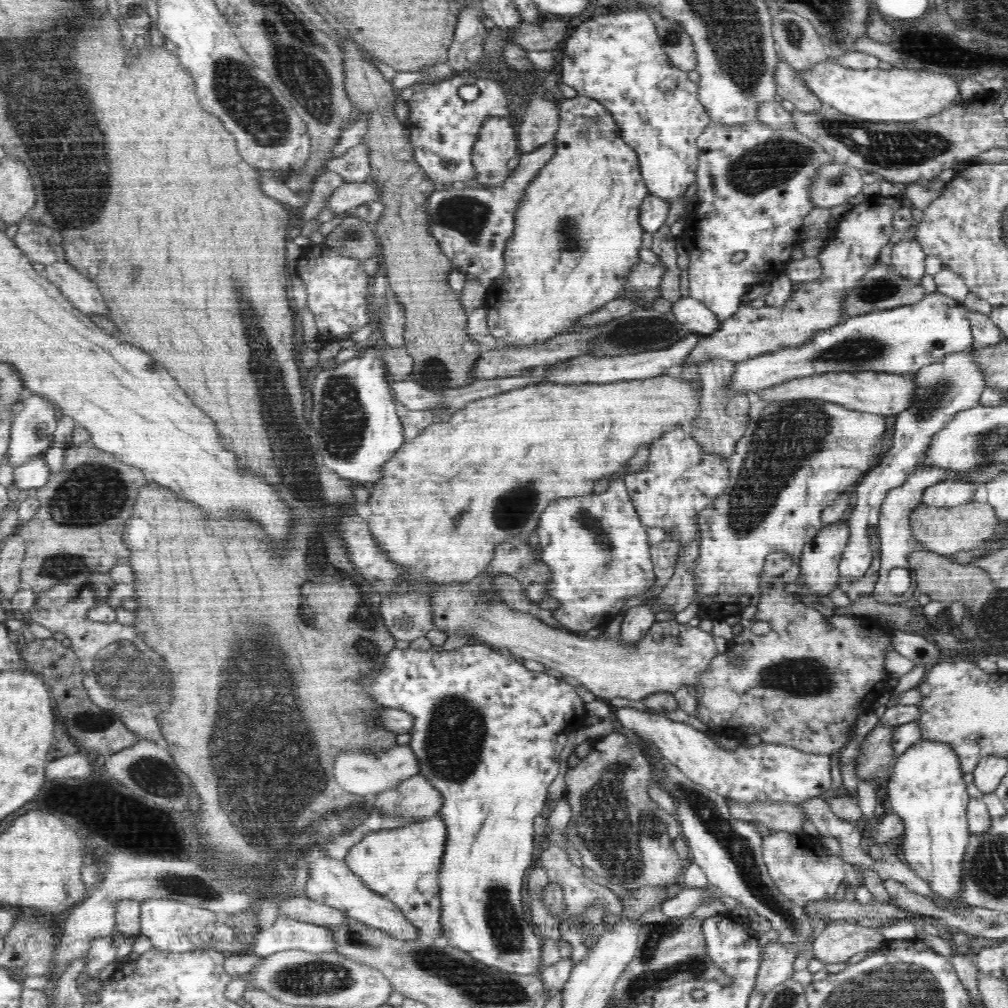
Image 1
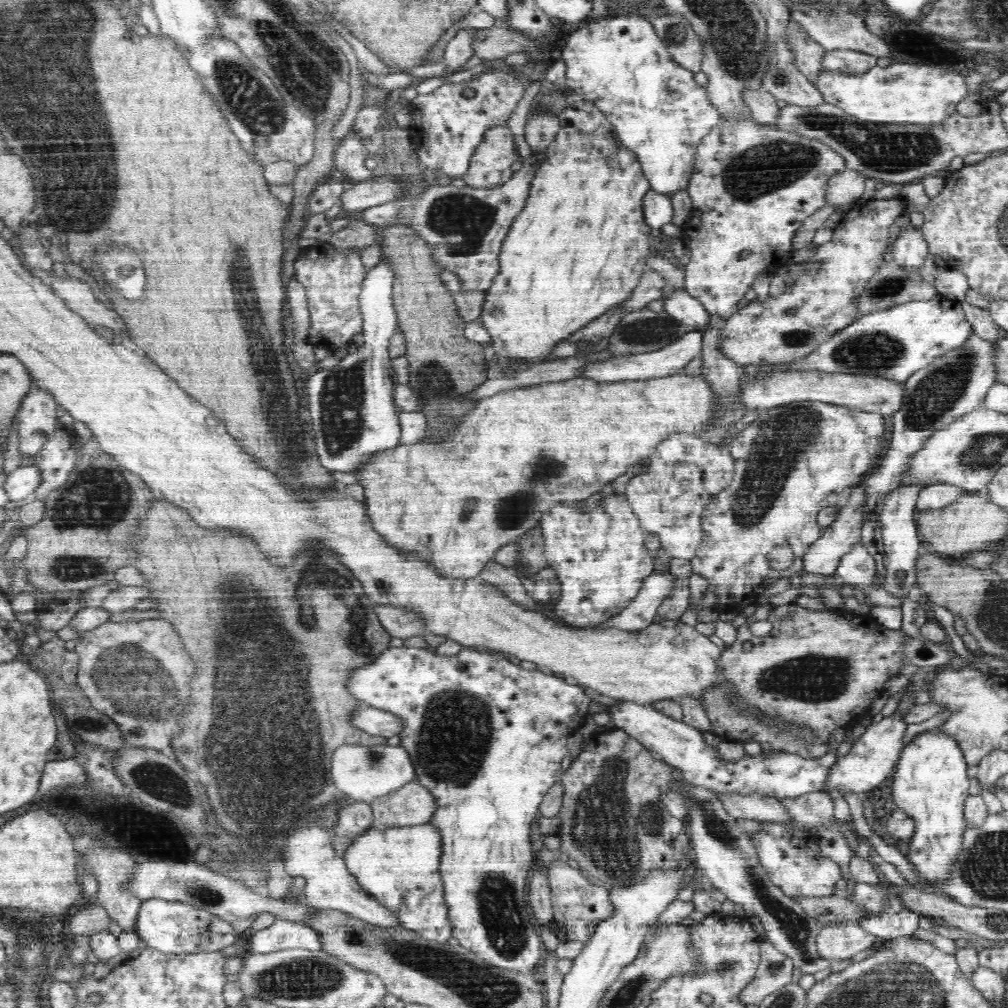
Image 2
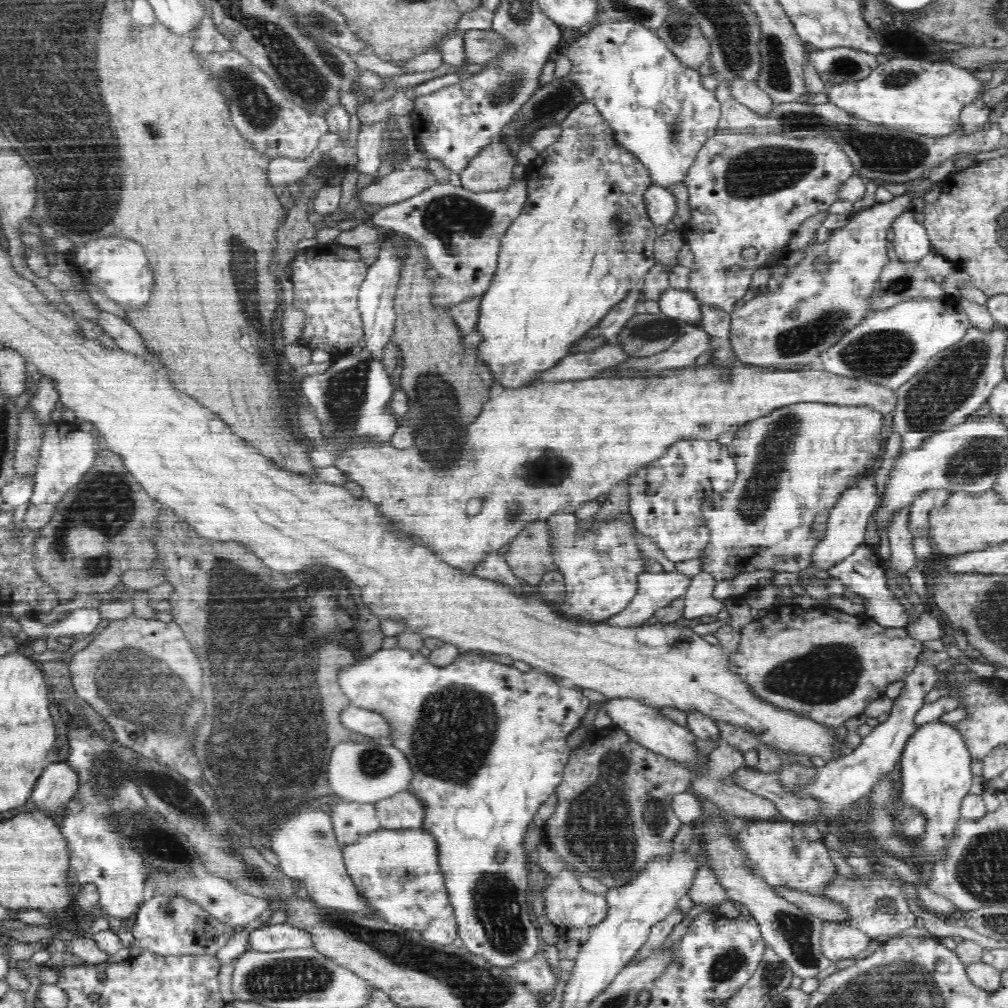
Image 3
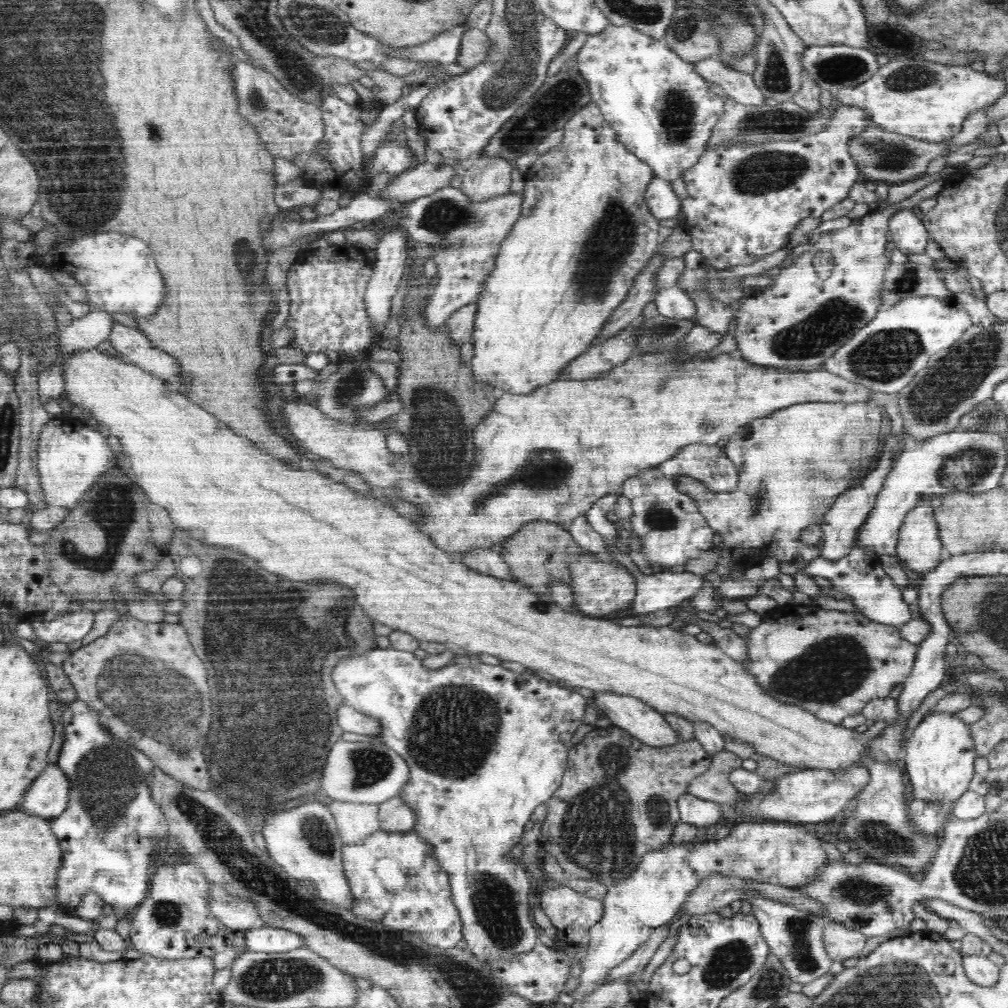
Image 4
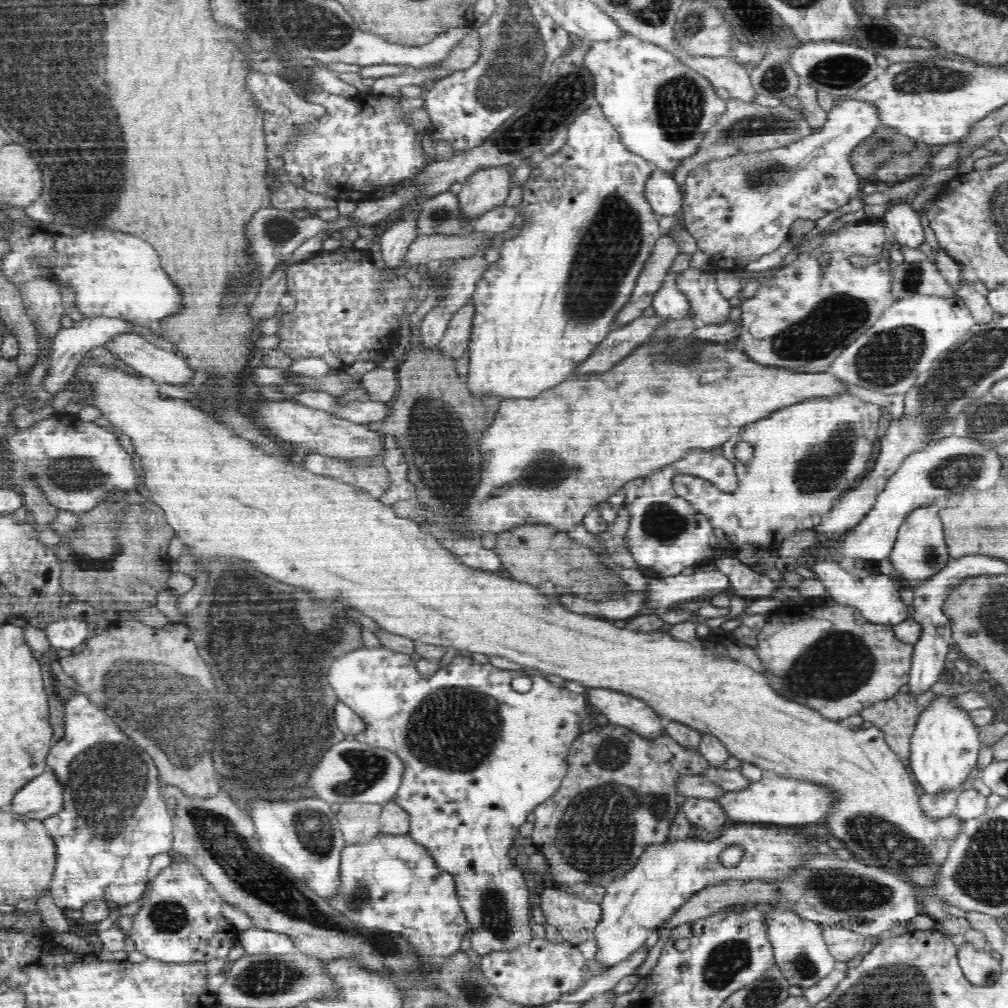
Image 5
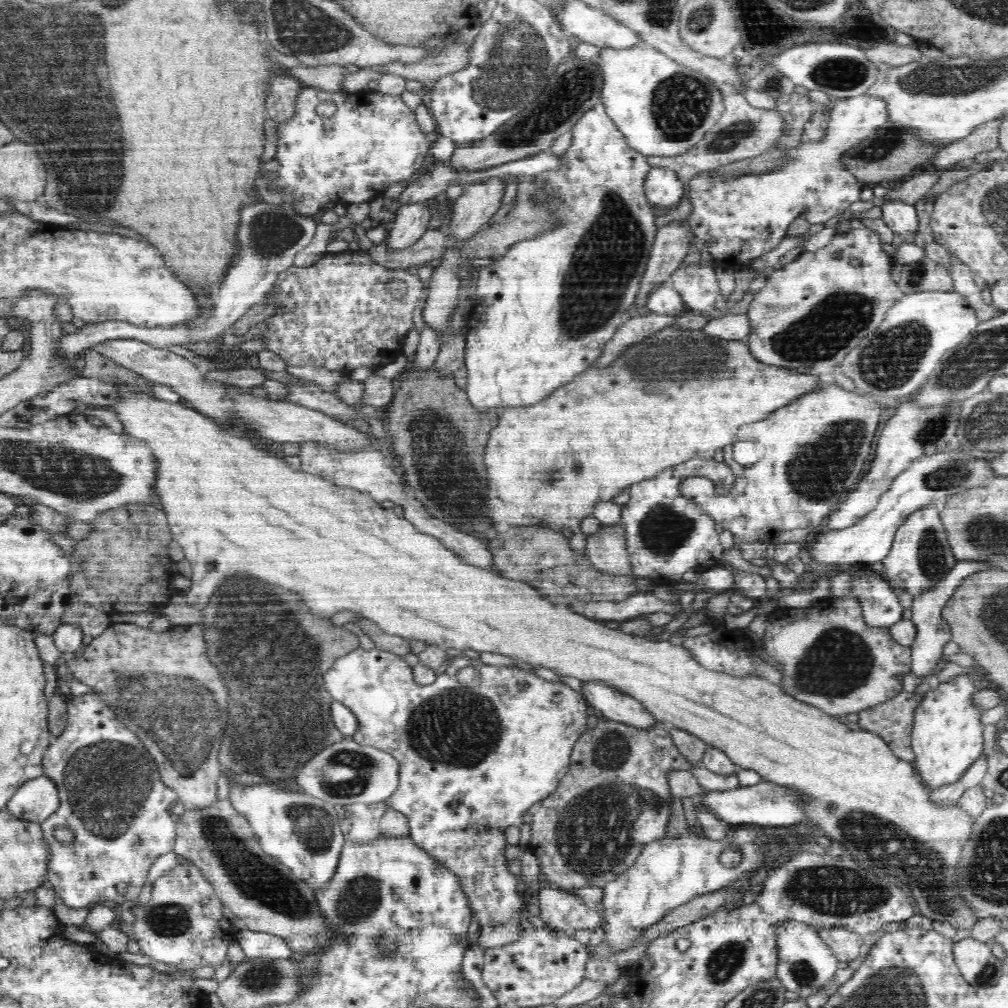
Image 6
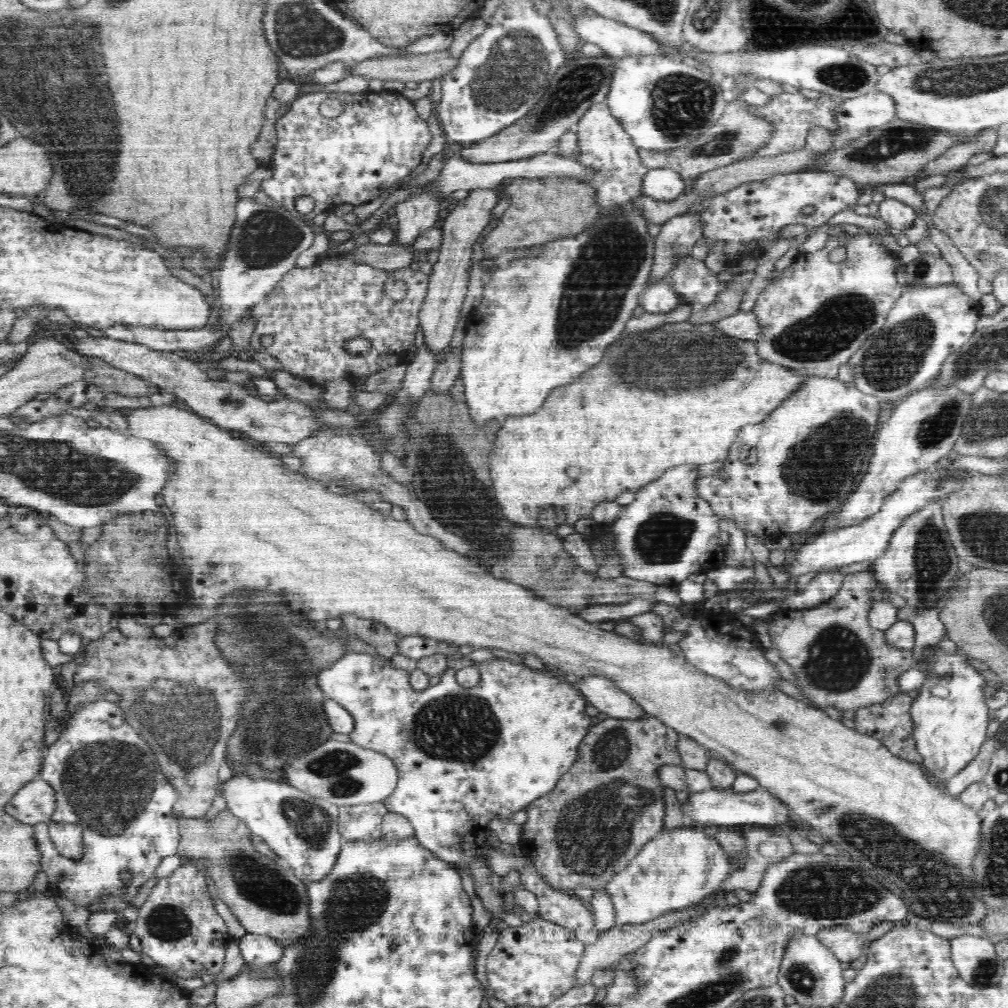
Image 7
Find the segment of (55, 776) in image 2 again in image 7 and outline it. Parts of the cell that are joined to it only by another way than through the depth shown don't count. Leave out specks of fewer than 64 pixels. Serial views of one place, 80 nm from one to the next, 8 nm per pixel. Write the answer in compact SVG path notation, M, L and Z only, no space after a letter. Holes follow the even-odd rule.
M36 776L6 803L5 811L24 824L35 825L49 822L55 806L54 789L40 776Z

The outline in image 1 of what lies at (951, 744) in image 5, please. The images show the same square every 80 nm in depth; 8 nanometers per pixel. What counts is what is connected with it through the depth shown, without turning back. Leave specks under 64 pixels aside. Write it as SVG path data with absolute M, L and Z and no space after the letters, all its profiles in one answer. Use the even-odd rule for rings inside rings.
M919 739L894 760L890 767L888 799L894 814L906 822L906 836L904 836L904 862L912 866L912 870L922 880L932 886L932 891L946 898L946 903L964 905L965 892L964 860L966 847L969 846L970 829L967 817L967 804L971 799L966 791L964 772L959 770L958 758L949 745L929 742Z

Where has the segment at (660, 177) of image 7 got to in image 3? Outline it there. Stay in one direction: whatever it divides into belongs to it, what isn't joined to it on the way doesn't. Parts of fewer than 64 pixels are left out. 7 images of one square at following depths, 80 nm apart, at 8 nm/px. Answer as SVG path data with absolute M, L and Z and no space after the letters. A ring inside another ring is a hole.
M654 182L645 190L645 208L648 217L656 226L670 222L676 212L676 198L666 188L655 186Z

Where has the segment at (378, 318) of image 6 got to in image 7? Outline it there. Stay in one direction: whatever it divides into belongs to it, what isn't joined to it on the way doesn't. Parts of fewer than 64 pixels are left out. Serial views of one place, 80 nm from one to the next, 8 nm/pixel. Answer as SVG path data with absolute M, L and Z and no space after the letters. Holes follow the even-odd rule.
M340 257L338 259L326 259L317 262L315 265L309 266L308 268L292 268L290 272L283 275L282 280L279 280L278 284L258 303L255 304L243 318L252 318L255 320L255 327L249 342L249 346L254 348L258 352L267 351L270 356L274 356L280 361L281 370L289 372L292 376L307 380L310 384L321 386L322 382L328 382L328 380L349 380L355 383L357 379L362 376L368 377L380 370L386 370L390 366L396 366L403 361L407 361L407 352L410 350L410 346L414 344L414 338L416 338L416 330L418 330L419 324L419 310L422 308L424 299L426 298L426 292L428 288L429 275L422 273L419 270L412 270L410 267L404 267L395 271L384 271L378 268L372 268L370 265L356 259L350 259L350 257ZM388 280L402 280L406 283L407 293L402 300L392 300L388 297L384 288L386 288L386 282ZM264 334L270 334L273 336L273 343L269 347L264 347L260 344L259 338ZM351 338L364 338L372 343L372 350L366 352L366 354L360 354L360 356L352 356L343 346L348 339Z

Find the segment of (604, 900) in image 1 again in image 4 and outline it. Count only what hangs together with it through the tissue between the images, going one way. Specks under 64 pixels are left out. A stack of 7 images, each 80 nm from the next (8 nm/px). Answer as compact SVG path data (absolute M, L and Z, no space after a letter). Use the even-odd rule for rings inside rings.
M545 884L538 887L538 906L546 913L564 942L586 944L589 929L598 924L604 914L603 901L586 898L565 884Z

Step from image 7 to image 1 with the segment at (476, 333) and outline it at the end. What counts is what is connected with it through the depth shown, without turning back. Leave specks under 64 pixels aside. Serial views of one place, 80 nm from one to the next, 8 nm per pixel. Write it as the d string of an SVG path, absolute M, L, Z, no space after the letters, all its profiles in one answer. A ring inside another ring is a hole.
M577 95L574 98L563 99L559 106L559 127L553 145L555 146L554 156L526 186L523 200L519 202L518 208L515 209L515 227L512 236L507 240L504 251L504 272L498 278L495 278L493 284L487 289L488 299L484 305L489 333L494 339L501 338L509 347L532 346L536 342L560 336L562 332L566 332L568 328L572 328L578 322L576 318L604 308L607 302L614 300L619 291L623 291L631 266L640 260L644 229L640 225L640 217L638 216L640 216L640 206L649 192L646 183L643 182L636 151L622 140L620 125L617 124L612 112L605 105L588 96Z

